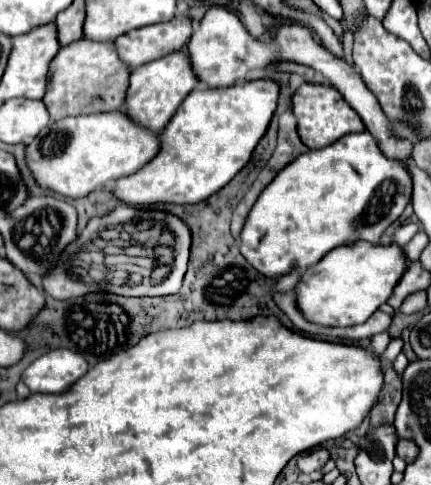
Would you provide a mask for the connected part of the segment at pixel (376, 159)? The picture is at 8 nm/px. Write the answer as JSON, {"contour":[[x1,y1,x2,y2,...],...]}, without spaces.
{"contour":[[370,132,346,134,322,150,300,154,292,164,276,174,246,218,240,234,240,254,268,278,290,274,296,266,306,270,338,246,354,244,358,240,380,244,380,236,404,212,410,196,412,180,408,170,398,160,388,160,382,154]]}

